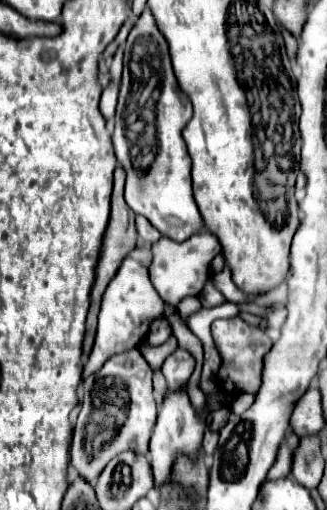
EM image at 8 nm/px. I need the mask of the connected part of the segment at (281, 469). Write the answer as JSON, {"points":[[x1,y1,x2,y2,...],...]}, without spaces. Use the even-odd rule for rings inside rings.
{"points":[[291,433,289,439,287,439,287,445,279,449,277,461,275,461,275,465,271,467,267,479,271,479,271,477,273,477,273,479,275,479,275,477,287,477,287,475,289,475,289,471,291,471,291,453,293,453,293,449,297,447,297,443,299,443,299,437]]}

